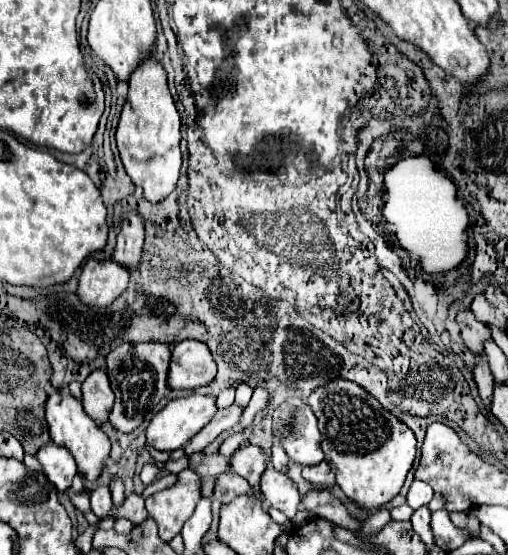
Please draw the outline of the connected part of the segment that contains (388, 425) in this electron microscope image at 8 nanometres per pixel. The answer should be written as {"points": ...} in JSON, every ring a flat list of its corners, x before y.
{"points":[[329,380,311,392,307,402,319,420,325,462,335,470,341,490,363,508,381,508,395,498,415,460,413,430,349,380]]}

